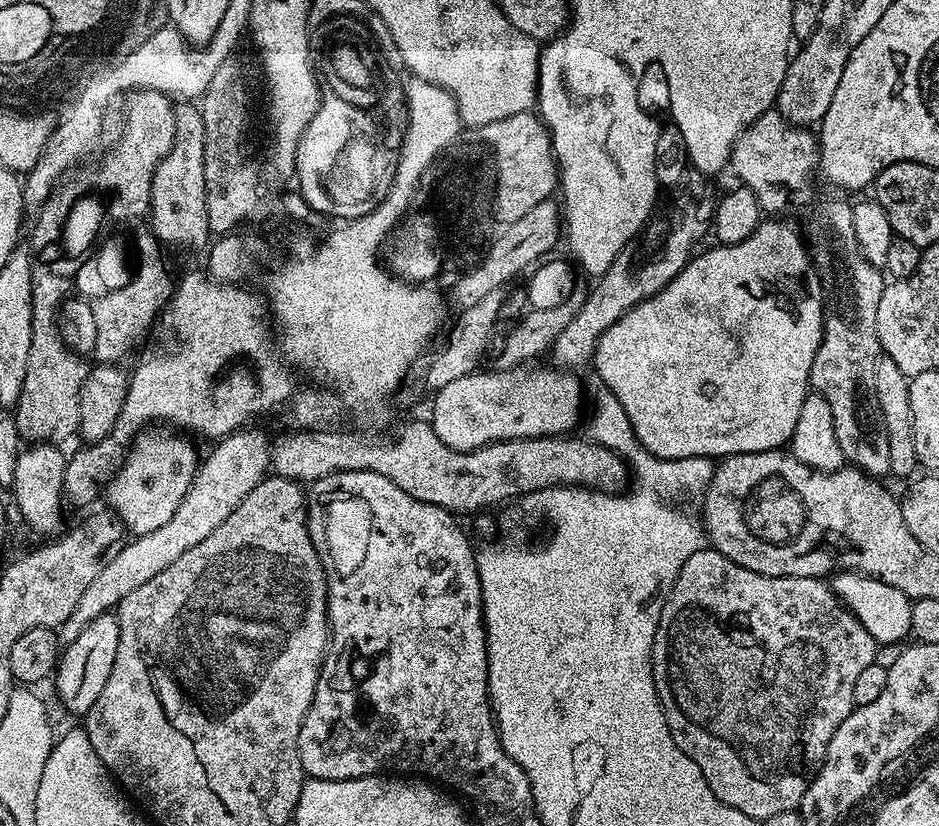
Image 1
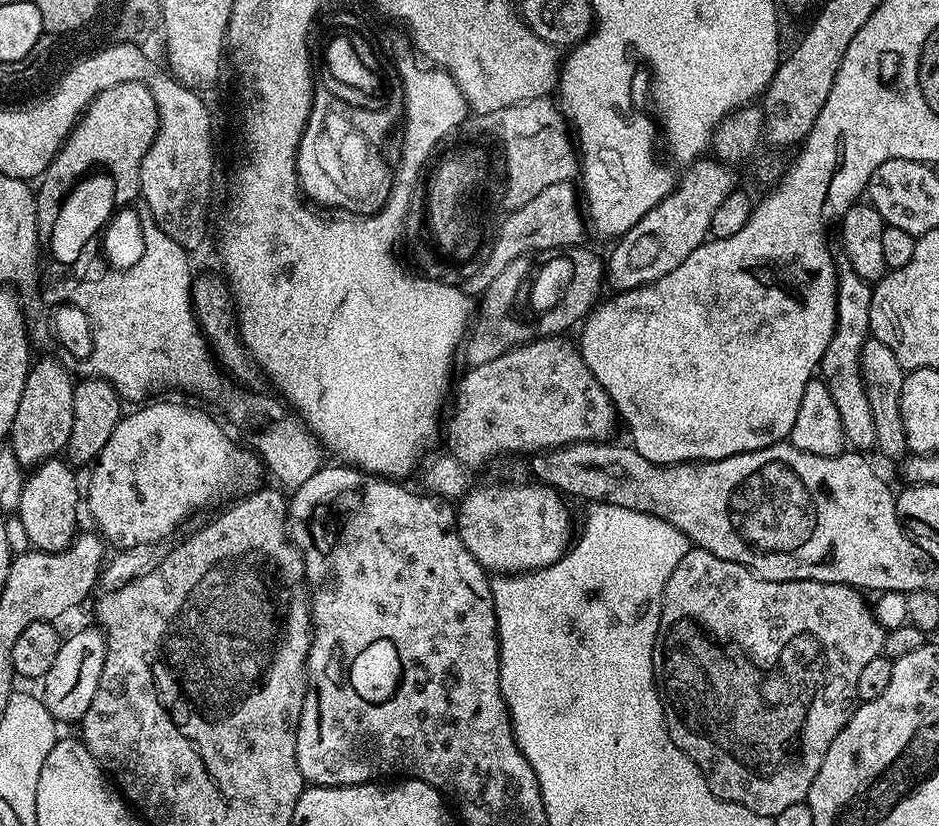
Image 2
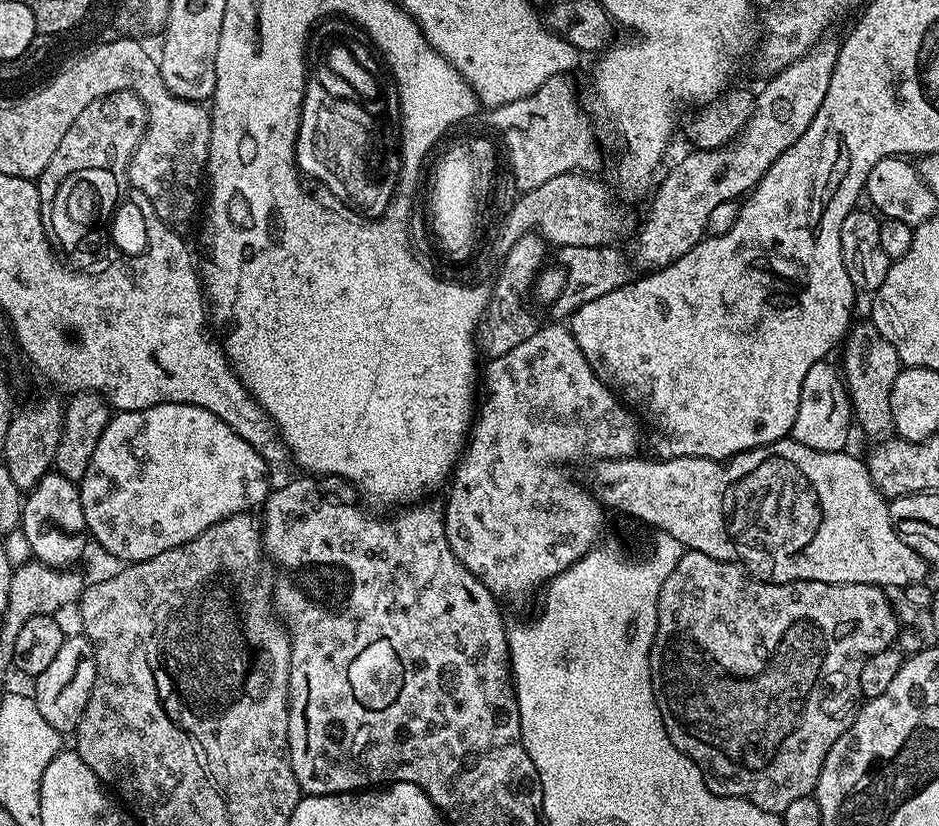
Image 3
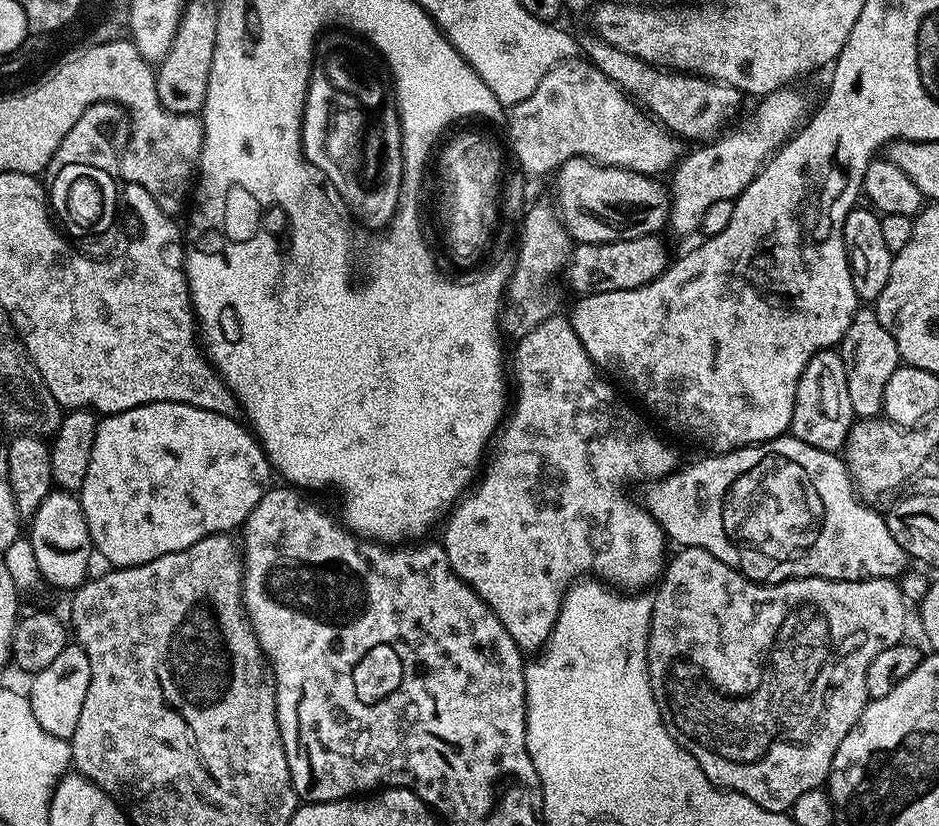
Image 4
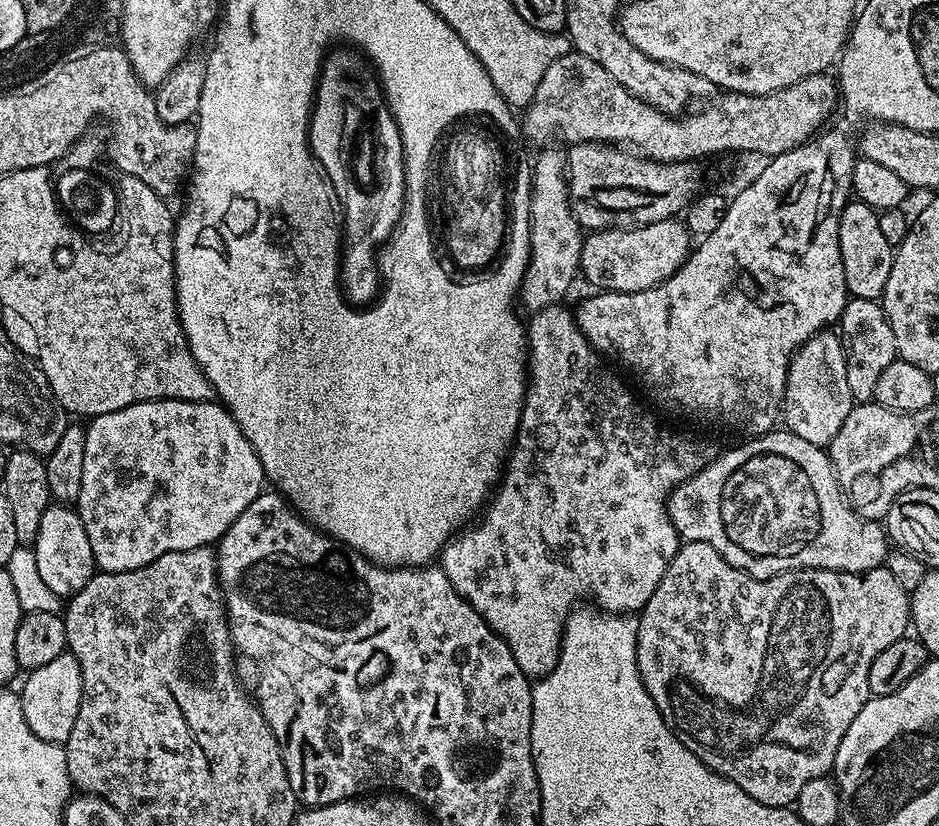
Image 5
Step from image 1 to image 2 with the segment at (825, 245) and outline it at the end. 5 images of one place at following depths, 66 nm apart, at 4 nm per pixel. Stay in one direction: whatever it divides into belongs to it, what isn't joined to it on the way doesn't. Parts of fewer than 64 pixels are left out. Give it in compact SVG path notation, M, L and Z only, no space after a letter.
M850 266L845 267L845 272L843 269L839 273L836 281L836 329L834 338L830 338L830 346L826 346L826 354L822 354L818 369L819 379L823 380L830 390L834 406L838 406L844 439L856 450L876 448L874 414L870 414L870 398L866 398L866 386L860 373L862 346L870 338L868 327L872 289L873 285L863 280Z

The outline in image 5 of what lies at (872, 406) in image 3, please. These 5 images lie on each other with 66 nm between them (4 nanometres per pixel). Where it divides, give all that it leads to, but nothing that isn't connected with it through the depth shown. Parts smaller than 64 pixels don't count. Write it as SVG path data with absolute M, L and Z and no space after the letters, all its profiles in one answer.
M866 298L849 299L840 315L838 332L844 342L846 386L850 386L853 401L871 401L874 397L874 388L878 386L878 378L882 378L886 366L890 366L890 362L898 358L894 330L890 330L890 322L884 313L883 303L880 300Z

